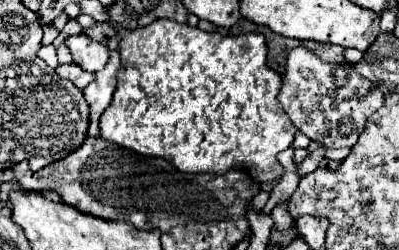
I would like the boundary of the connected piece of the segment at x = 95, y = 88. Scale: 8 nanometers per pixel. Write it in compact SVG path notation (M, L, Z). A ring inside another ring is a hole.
M111 51L111 57L109 57L109 63L105 65L105 69L97 71L95 81L83 89L83 97L89 105L89 127L87 127L89 137L99 137L99 117L105 111L105 107L111 103L115 83L117 83L115 77L117 77L119 61L121 61L119 53Z

